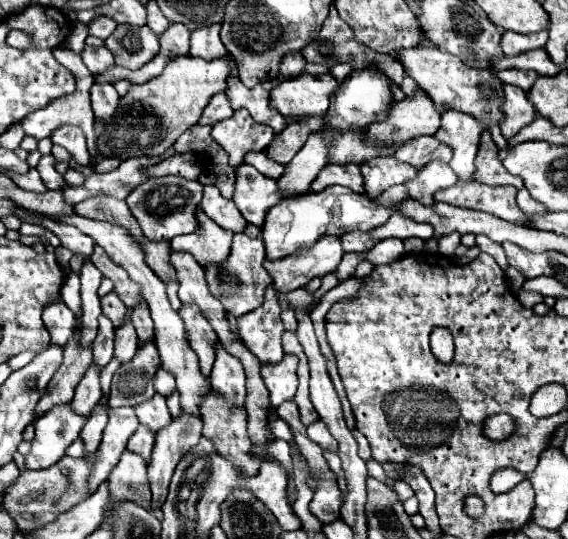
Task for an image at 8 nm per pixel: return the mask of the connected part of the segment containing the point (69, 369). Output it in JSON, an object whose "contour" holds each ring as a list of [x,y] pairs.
{"contour":[[[77,335],[63,347],[63,351],[63,365],[59,367],[59,373],[55,373],[55,377],[51,379],[49,391],[43,395],[43,401],[39,401],[39,409],[35,411],[37,417],[47,413],[51,405],[59,405],[59,401],[71,401],[79,377],[83,377],[87,365],[93,361],[91,349],[81,349],[77,345]]]}

